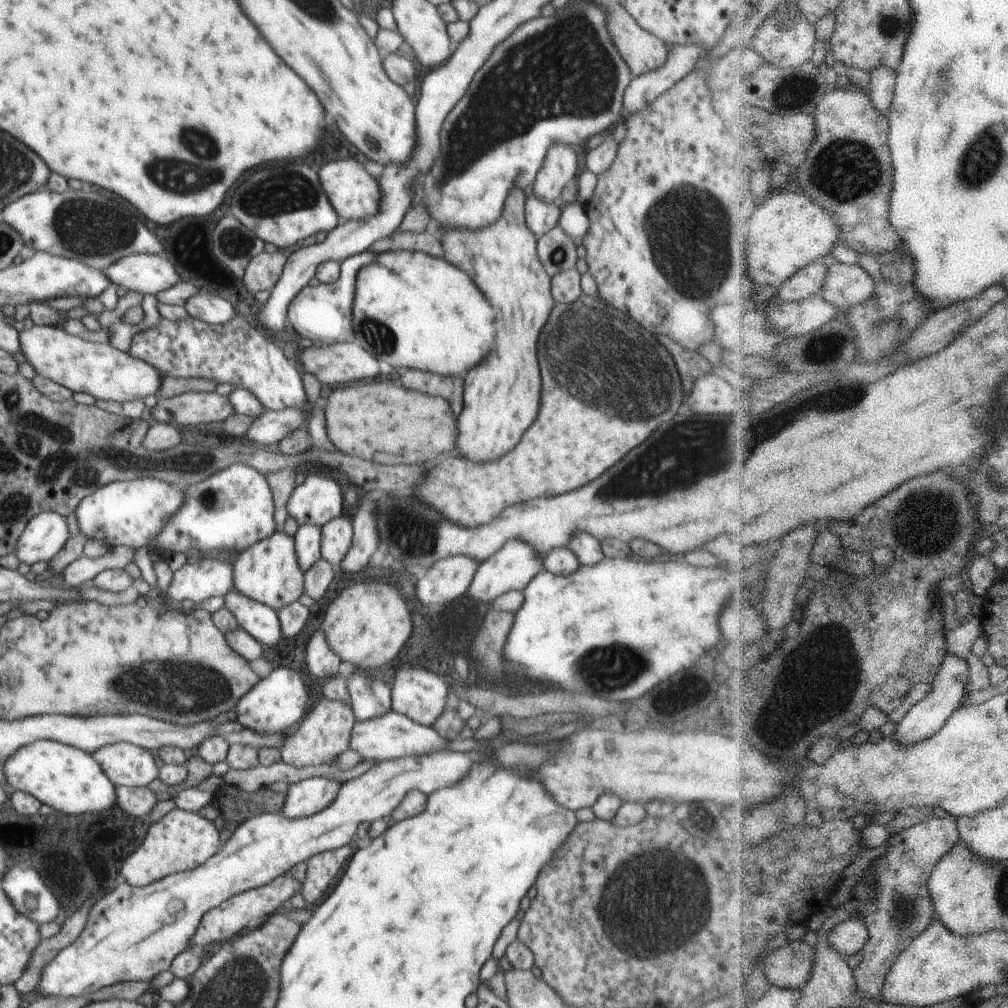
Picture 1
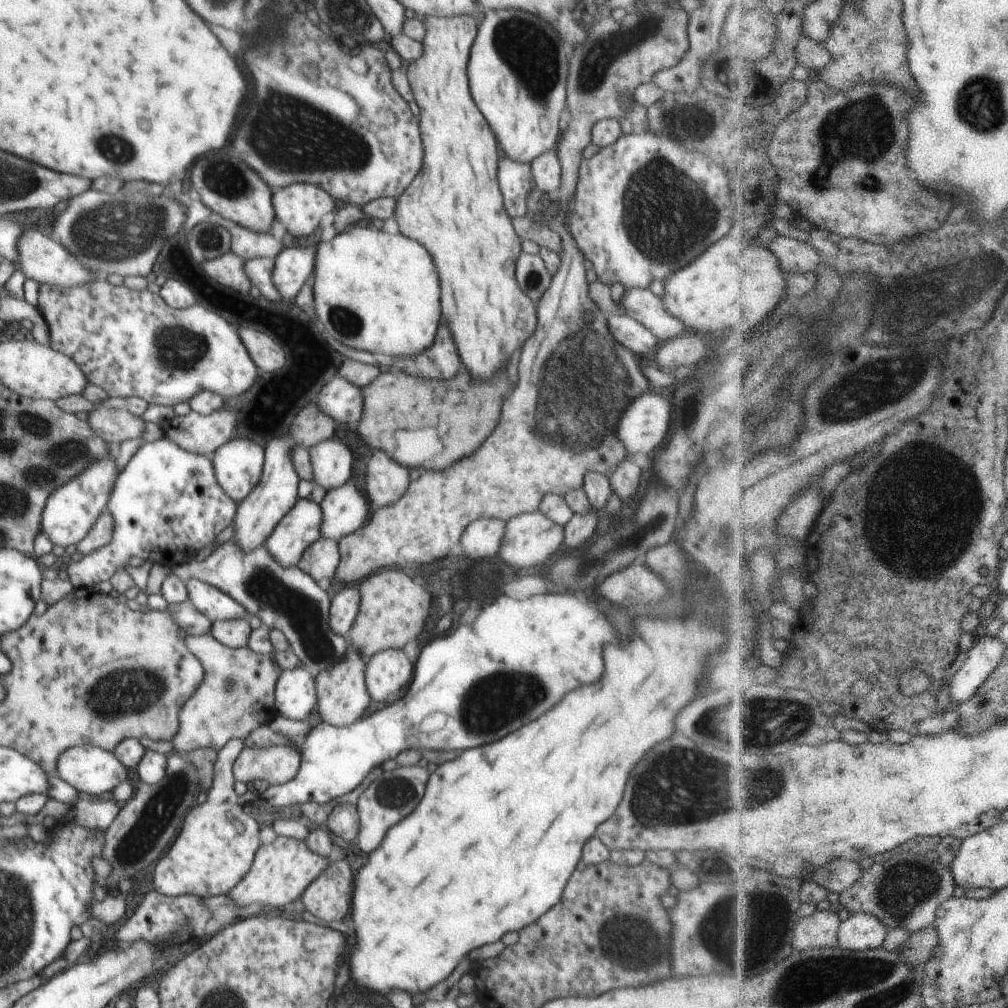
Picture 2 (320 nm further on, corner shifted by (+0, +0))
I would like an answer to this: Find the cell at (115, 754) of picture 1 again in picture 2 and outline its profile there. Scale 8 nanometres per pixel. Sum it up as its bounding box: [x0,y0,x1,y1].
[55,745,128,796]

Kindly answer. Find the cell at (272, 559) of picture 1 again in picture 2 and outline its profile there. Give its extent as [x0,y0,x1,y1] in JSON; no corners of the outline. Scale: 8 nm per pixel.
[265,498,323,566]

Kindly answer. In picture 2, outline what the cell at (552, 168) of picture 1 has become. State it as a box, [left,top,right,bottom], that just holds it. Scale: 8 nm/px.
[467,9,569,164]

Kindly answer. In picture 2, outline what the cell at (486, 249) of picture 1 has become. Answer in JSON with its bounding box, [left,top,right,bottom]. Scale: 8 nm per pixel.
[395,15,537,378]

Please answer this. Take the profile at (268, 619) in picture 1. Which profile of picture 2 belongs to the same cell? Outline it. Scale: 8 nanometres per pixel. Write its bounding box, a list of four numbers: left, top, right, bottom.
[185,578,249,622]

